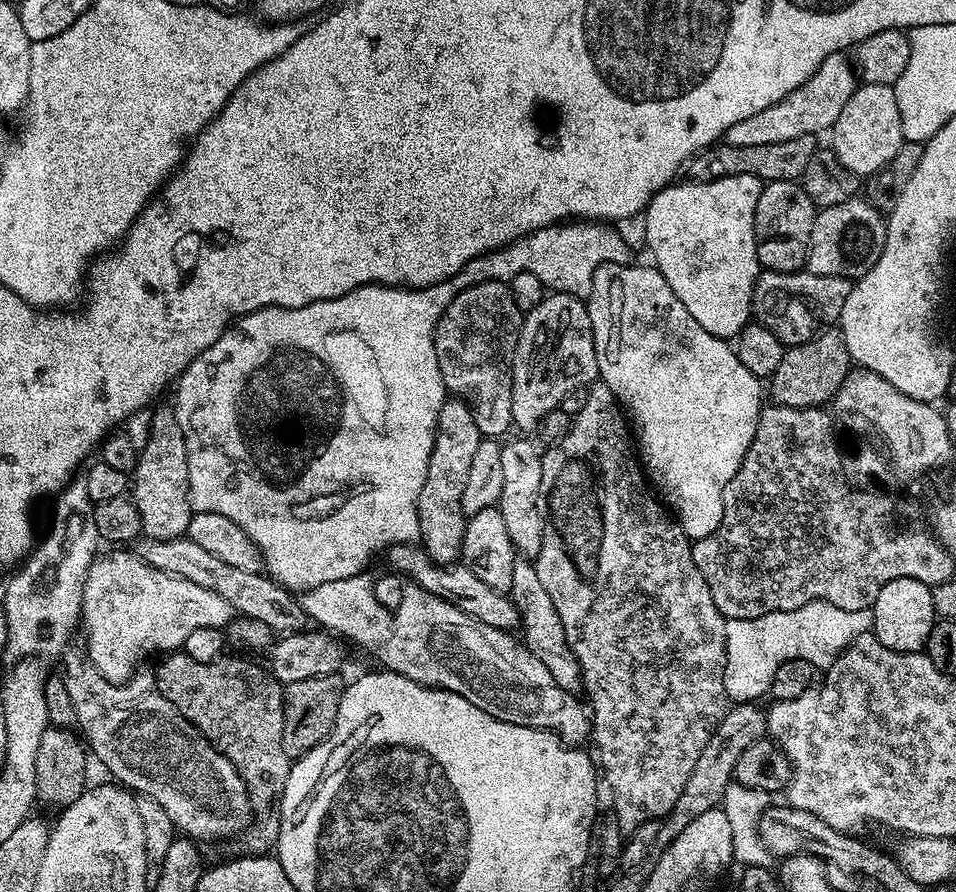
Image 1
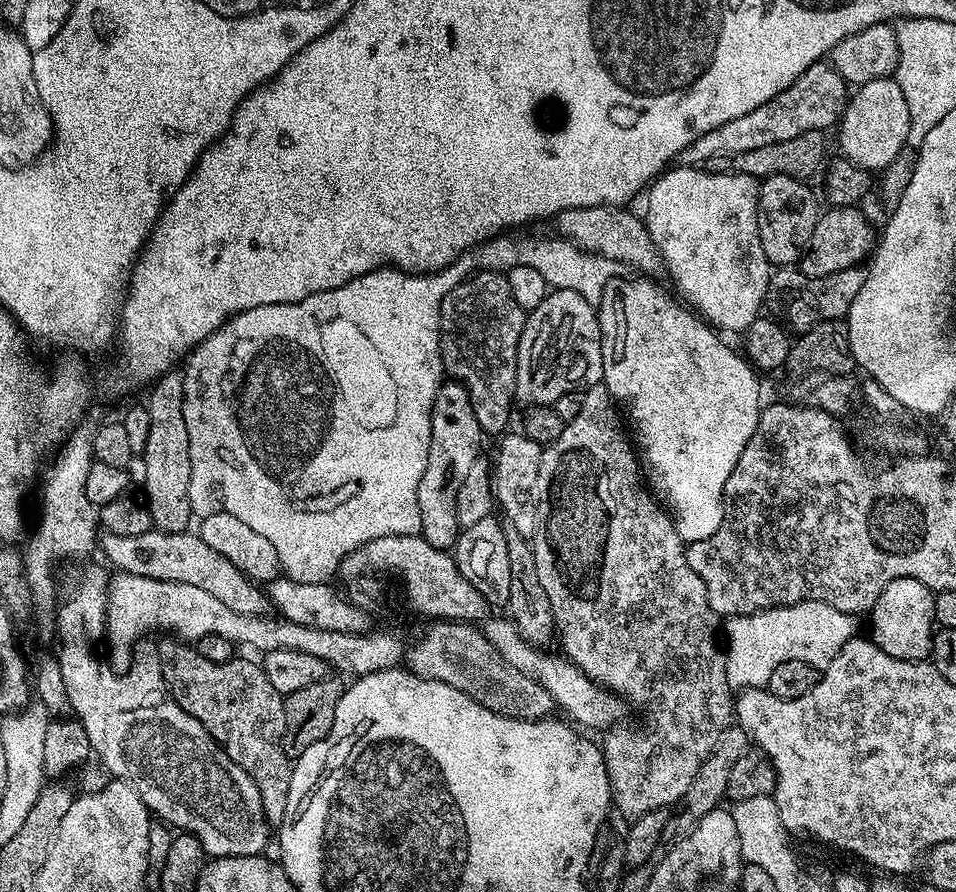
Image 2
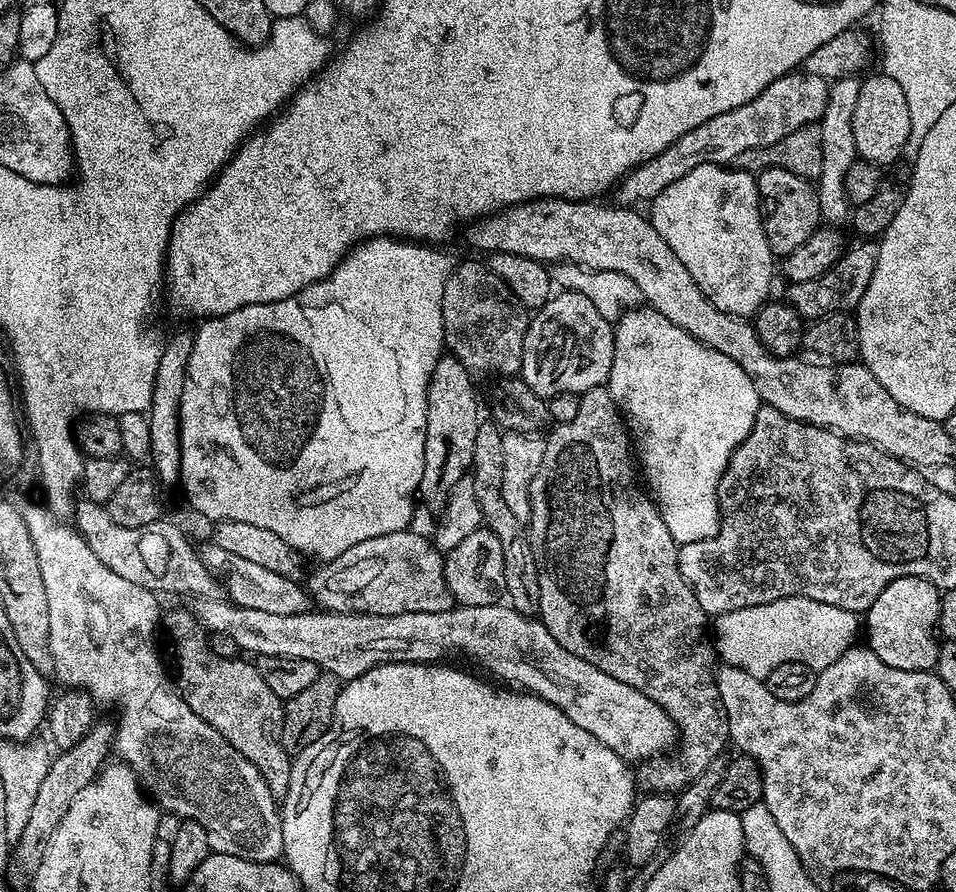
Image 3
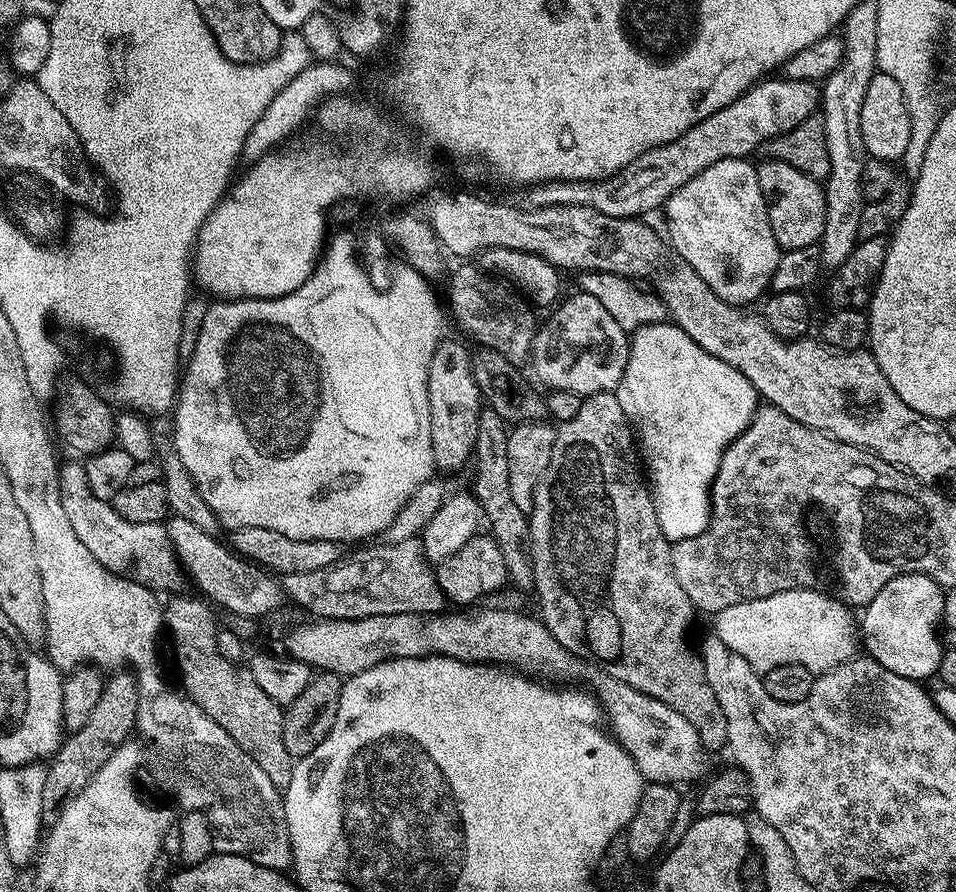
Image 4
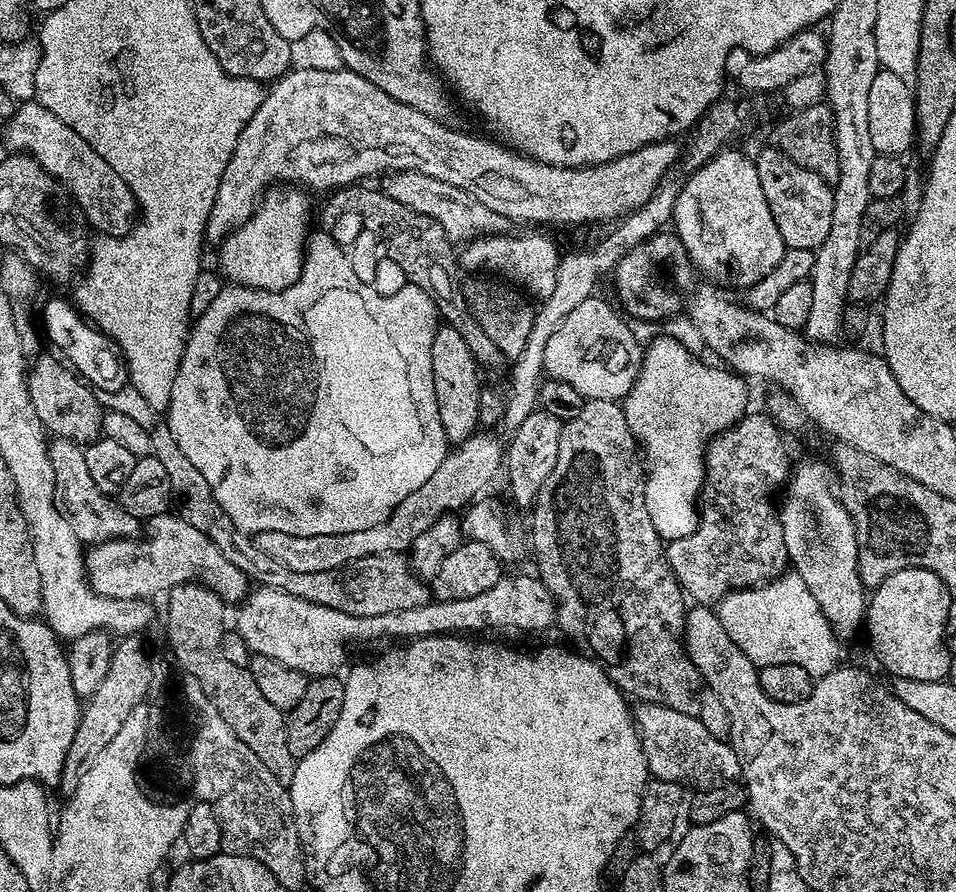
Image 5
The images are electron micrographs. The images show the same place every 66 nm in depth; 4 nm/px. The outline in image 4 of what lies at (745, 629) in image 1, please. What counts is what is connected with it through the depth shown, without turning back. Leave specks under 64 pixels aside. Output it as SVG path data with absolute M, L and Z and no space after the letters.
M815 587L791 588L790 590L782 590L778 594L770 594L766 598L758 598L750 602L738 602L738 606L730 606L726 610L715 613L716 628L714 634L718 638L722 638L722 642L726 646L730 646L730 650L734 650L734 654L742 654L742 658L746 658L746 662L750 662L750 666L761 674L773 670L776 666L785 666L790 663L797 663L798 666L804 666L811 672L819 674L821 672L829 672L834 670L834 666L842 666L847 660L853 659L857 655L858 649L858 620L852 617L853 609L842 603L839 599L827 600L820 592L815 592Z

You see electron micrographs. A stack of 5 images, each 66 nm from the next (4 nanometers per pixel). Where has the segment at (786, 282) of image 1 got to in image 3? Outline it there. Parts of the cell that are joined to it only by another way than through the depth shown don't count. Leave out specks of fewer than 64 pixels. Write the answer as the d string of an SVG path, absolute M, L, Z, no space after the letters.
M856 242L847 249L837 260L833 268L822 273L817 280L802 282L801 284L789 283L787 303L792 309L803 316L805 321L815 322L822 316L828 316L831 312L852 312L866 294L866 286L870 286L870 278L874 278L874 270L878 266L879 243Z

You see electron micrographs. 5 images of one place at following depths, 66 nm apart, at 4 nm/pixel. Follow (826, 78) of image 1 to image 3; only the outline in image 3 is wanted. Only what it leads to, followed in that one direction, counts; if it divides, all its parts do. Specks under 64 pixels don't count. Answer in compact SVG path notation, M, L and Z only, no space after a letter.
M803 70L785 71L782 78L772 80L770 86L762 90L758 98L746 102L746 106L738 106L726 114L718 114L718 118L710 118L710 122L702 122L702 126L682 134L678 142L666 146L662 154L632 169L616 185L615 203L620 206L647 205L658 194L662 194L662 190L666 190L670 182L678 182L682 174L690 174L694 166L727 165L729 162L735 162L738 154L743 154L746 150L770 146L786 138L786 134L794 134L794 130L802 126L817 123L824 117L829 87L829 81L818 78L818 74L810 74Z

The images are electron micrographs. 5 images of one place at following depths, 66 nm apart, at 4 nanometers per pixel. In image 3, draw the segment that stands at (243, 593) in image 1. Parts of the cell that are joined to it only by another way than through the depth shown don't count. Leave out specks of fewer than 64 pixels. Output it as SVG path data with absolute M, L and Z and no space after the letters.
M80 498L75 501L74 528L105 566L110 566L118 578L134 582L134 586L142 586L157 594L173 592L176 596L195 598L212 598L217 595L217 577L204 565L197 545L192 545L184 537L183 530L171 524L167 518L155 520L150 522L150 526L141 528L118 526L110 518L105 505Z

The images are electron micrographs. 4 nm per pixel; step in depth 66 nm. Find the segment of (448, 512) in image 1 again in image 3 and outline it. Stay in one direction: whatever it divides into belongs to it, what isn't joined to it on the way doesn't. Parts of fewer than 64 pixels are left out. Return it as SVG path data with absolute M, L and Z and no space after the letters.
M451 354L441 355L440 360L434 366L432 377L428 383L428 413L426 414L426 450L424 451L424 469L422 470L422 482L418 489L419 499L424 499L435 510L443 510L448 504L448 495L458 486L458 482L469 475L472 459L474 458L474 442L478 428L482 421L480 404L476 401L476 384L473 373L458 362Z

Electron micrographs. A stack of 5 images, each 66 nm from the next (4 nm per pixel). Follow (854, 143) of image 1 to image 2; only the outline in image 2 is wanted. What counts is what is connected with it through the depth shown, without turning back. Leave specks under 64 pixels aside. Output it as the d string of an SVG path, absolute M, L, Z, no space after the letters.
M895 78L859 85L844 105L844 113L838 121L839 128L843 159L853 160L869 170L885 168L908 144L910 106L906 106L906 98L902 98L902 86L898 86Z

